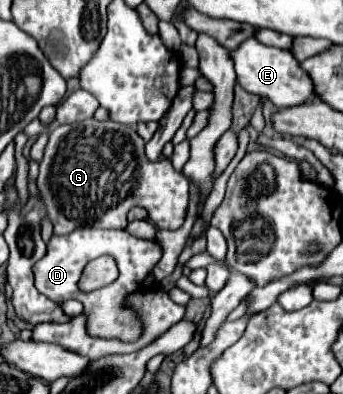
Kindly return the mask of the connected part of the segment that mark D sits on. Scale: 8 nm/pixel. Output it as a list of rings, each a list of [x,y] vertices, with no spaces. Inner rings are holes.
[[[82,228],[74,230],[66,236],[52,236],[48,242],[48,252],[42,260],[34,264],[34,276],[36,276],[36,288],[44,296],[48,296],[54,302],[64,302],[68,298],[76,298],[84,304],[84,312],[88,314],[88,332],[96,338],[120,338],[120,340],[134,340],[140,336],[142,326],[136,318],[136,314],[126,306],[126,298],[142,288],[142,280],[154,264],[160,260],[162,250],[154,240],[142,240],[126,230],[102,230],[102,228]],[[102,254],[110,254],[118,264],[118,278],[110,282],[108,286],[102,286],[92,292],[82,292],[78,288],[80,274],[84,266],[90,262],[90,258],[98,258]]]

